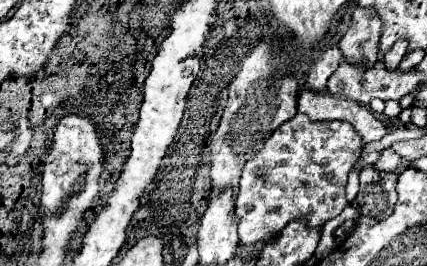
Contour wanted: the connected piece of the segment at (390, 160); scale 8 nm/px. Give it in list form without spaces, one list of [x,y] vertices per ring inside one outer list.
[[[384,149],[380,153],[380,159],[374,163],[374,169],[388,173],[388,171],[396,171],[398,165],[400,165],[400,157],[396,153],[392,153],[390,149]]]

